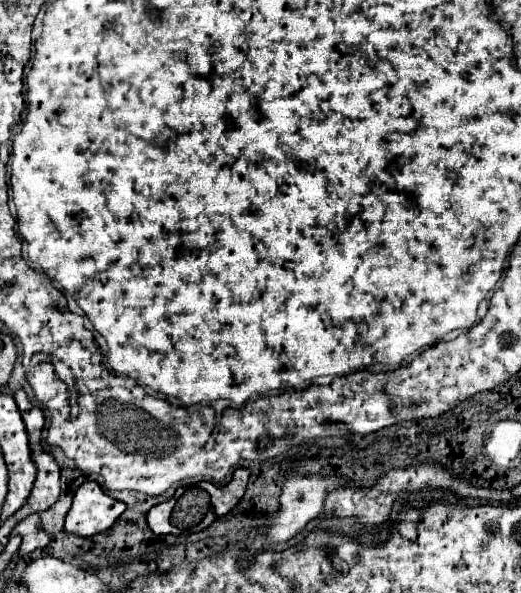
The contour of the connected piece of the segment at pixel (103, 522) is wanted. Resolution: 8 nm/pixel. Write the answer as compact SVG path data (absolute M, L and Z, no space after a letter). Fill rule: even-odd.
M85 481L75 497L65 519L65 531L81 537L107 531L125 511L125 503L109 497L97 481Z

